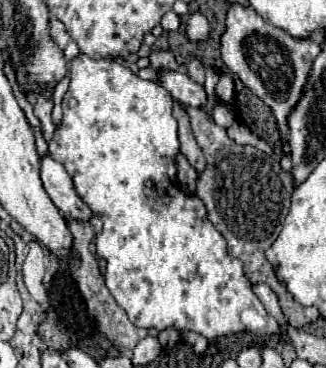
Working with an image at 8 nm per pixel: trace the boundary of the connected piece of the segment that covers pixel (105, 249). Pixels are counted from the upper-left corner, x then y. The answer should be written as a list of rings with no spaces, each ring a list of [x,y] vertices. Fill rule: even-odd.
[[[83,53],[71,63],[71,85],[63,97],[63,119],[49,141],[49,155],[65,167],[77,195],[103,219],[103,231],[97,235],[95,245],[97,255],[107,261],[107,287],[115,301],[127,311],[131,323],[145,329],[189,329],[207,339],[239,331],[275,335],[279,333],[277,321],[255,297],[243,263],[227,253],[227,243],[207,219],[203,201],[179,189],[175,169],[179,139],[171,107],[173,97],[167,89],[153,81],[139,79],[121,63],[91,59]]]

